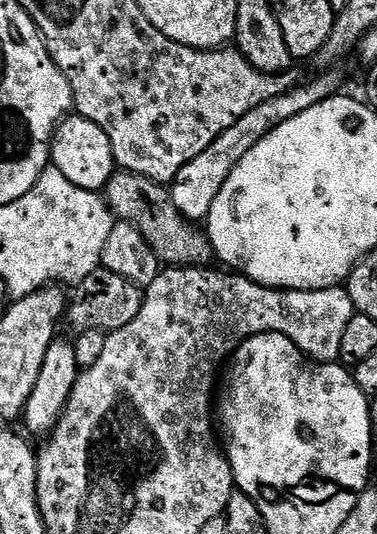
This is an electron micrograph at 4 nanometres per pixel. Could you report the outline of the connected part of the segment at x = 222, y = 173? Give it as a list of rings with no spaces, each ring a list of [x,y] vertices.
[[[288,92],[274,99],[266,99],[266,103],[254,107],[254,111],[246,111],[246,115],[242,115],[242,119],[234,123],[234,127],[218,135],[218,139],[214,139],[214,143],[210,143],[210,147],[206,147],[206,151],[198,155],[198,159],[190,159],[190,163],[186,163],[186,167],[182,167],[182,171],[178,171],[176,178],[170,182],[172,202],[176,210],[193,223],[203,222],[214,199],[218,199],[218,191],[222,191],[230,171],[234,171],[242,155],[246,155],[246,151],[250,151],[250,147],[254,147],[254,143],[261,141],[270,131],[286,123],[286,119],[294,119],[294,115],[298,115],[298,107],[294,103],[294,97]]]

